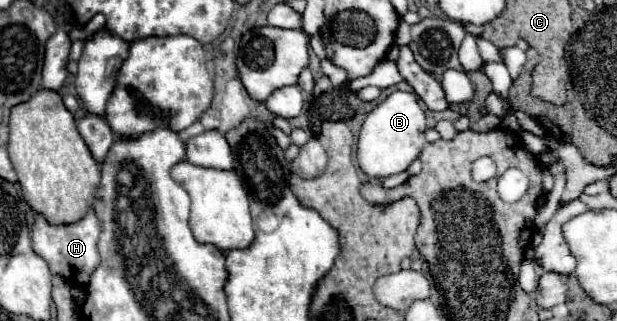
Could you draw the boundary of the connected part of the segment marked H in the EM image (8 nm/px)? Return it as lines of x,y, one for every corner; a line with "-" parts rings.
89,208
87,214
79,222
73,222
73,224
51,224
41,214
37,214
35,224
33,224
33,248
39,256
43,256
43,260
47,260
53,274
65,278
67,284
71,286
85,288
89,284
91,274
101,262
99,252
97,252
99,232
101,232
101,226
93,208

